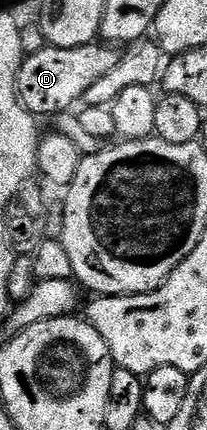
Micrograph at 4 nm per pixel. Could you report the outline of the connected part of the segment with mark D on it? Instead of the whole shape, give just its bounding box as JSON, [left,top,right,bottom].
[18,42,120,118]

